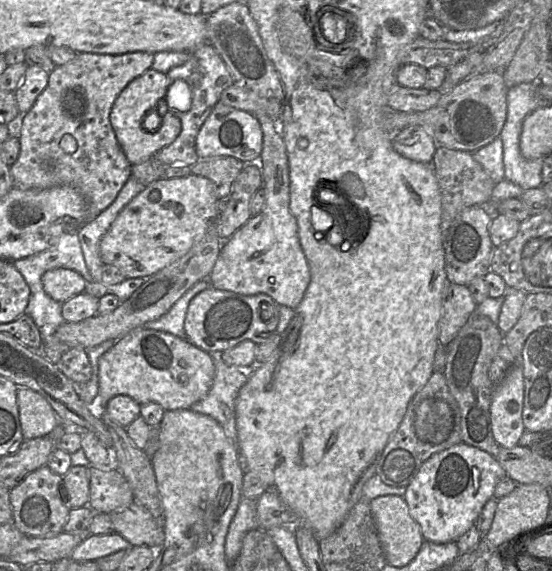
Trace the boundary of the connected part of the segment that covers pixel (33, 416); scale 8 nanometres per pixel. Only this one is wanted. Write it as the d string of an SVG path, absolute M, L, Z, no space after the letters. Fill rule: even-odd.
M19 387L17 400L25 440L46 437L60 423L49 402L34 390Z

